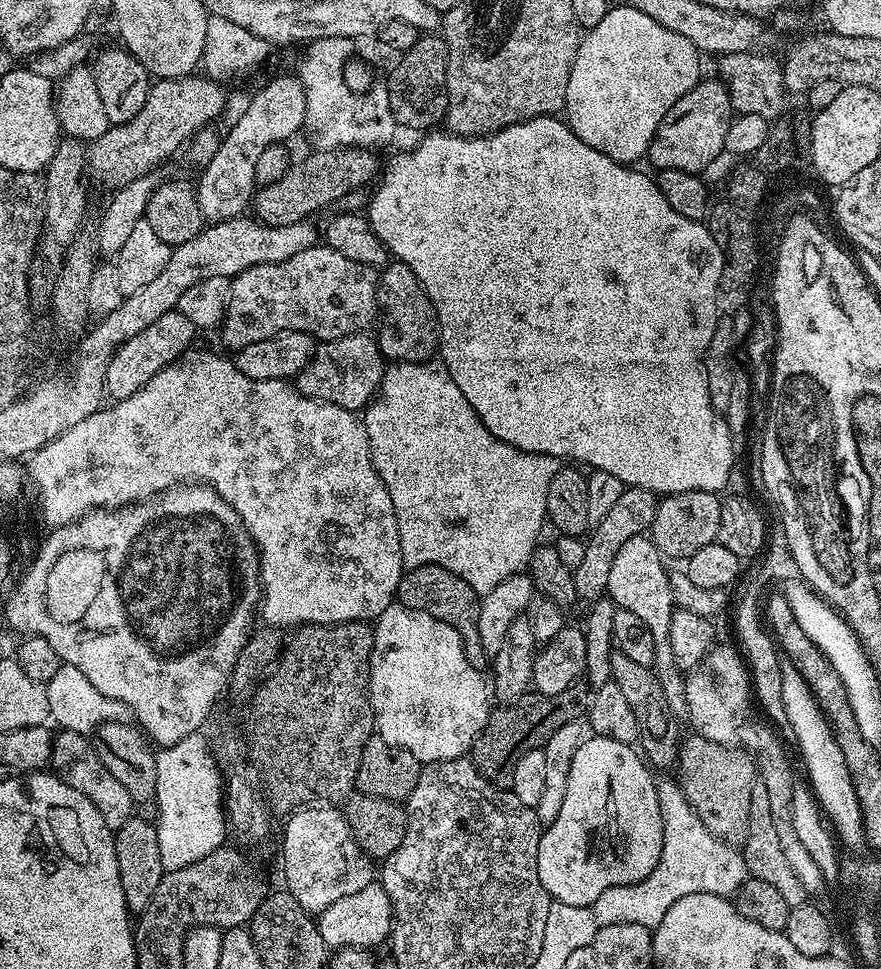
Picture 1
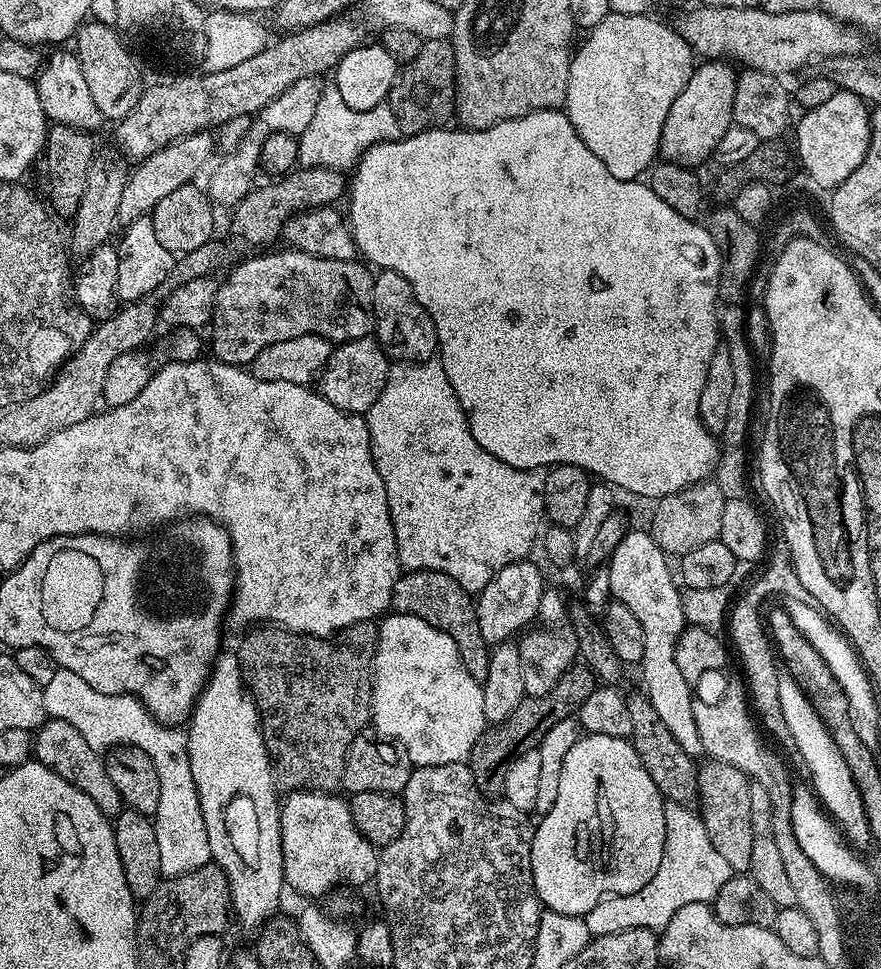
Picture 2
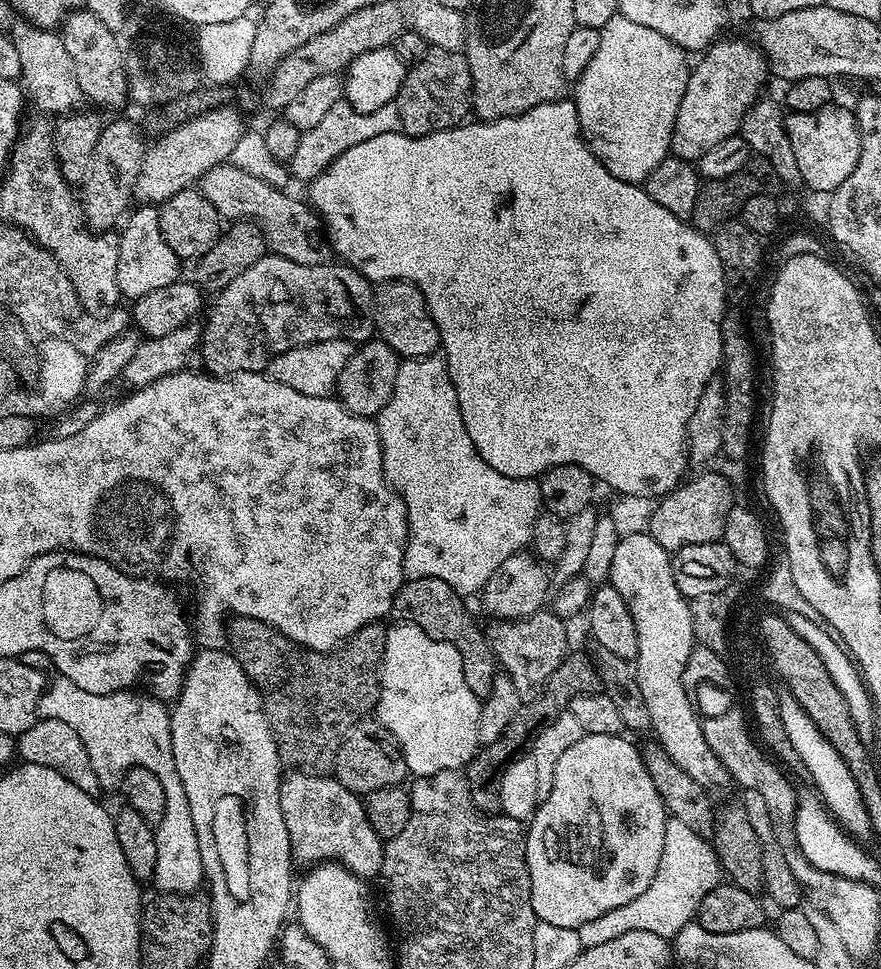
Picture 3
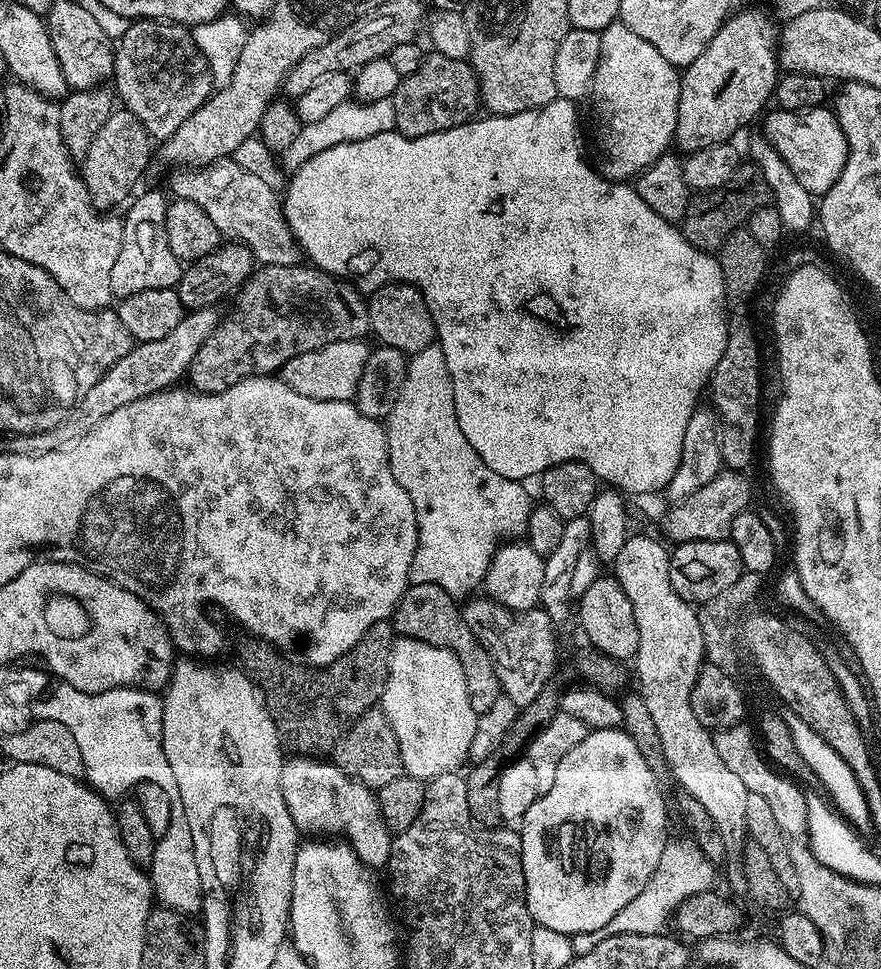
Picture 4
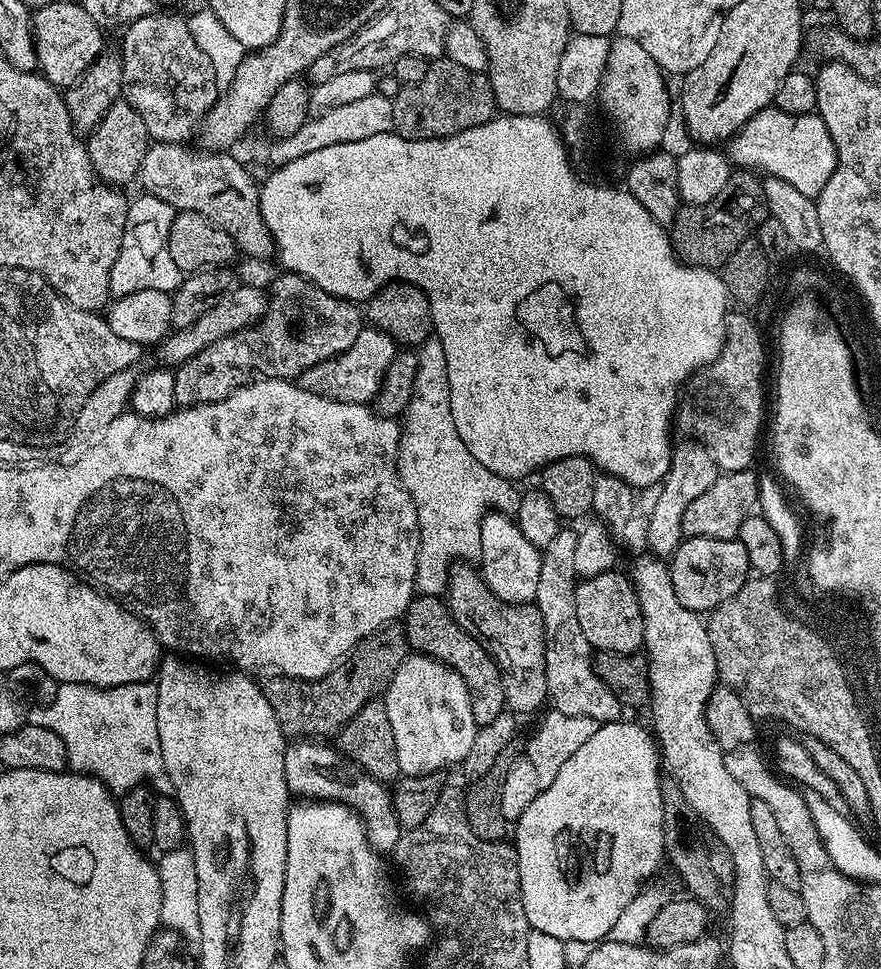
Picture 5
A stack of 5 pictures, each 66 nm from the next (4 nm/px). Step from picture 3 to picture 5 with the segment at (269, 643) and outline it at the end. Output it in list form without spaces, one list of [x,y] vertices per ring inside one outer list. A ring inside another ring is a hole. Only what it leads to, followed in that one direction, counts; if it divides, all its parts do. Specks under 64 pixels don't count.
[[[399,623],[381,628],[365,636],[330,674],[317,680],[291,680],[274,676],[263,681],[262,687],[280,728],[288,738],[335,737],[341,728],[366,706],[366,702],[383,697],[388,691],[398,666],[410,655],[408,639]]]

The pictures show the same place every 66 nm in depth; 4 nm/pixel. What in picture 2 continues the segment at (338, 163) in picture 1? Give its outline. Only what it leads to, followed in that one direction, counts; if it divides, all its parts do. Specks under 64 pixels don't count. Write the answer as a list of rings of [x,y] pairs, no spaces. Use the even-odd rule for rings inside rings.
[[[325,166],[299,167],[293,169],[284,177],[279,177],[268,183],[270,184],[253,187],[246,198],[240,200],[231,209],[232,232],[238,239],[245,240],[248,244],[273,245],[270,243],[275,238],[279,239],[281,237],[284,223],[291,216],[303,212],[303,210],[311,210],[311,208],[337,203],[336,200],[341,195],[341,198],[345,195],[348,186],[347,177],[339,169]],[[272,204],[276,204],[276,212],[272,212]]]

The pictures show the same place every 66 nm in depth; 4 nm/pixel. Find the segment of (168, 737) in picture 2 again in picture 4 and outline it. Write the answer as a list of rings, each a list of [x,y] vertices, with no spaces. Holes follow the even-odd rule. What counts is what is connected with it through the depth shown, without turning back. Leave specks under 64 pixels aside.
[[[63,682],[55,686],[56,689],[53,687],[33,704],[32,715],[38,720],[62,722],[62,726],[74,734],[74,742],[78,742],[78,751],[82,754],[83,779],[91,787],[101,794],[108,794],[112,776],[125,776],[129,785],[154,782],[170,794],[170,827],[157,839],[150,865],[154,900],[159,907],[169,908],[171,912],[199,913],[202,897],[198,862],[194,862],[194,838],[190,822],[186,822],[178,782],[174,782],[174,770],[170,762],[166,762],[162,746],[163,699],[155,691],[139,686],[105,692],[83,692]]]

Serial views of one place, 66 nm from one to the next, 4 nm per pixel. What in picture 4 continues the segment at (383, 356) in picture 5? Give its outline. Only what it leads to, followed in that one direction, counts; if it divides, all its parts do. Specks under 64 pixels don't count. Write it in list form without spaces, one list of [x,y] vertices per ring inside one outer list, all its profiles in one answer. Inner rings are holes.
[[[364,338],[330,342],[318,350],[298,354],[280,368],[278,379],[286,386],[290,386],[294,394],[303,394],[305,398],[318,398],[318,402],[351,401],[356,395],[358,382],[368,365],[370,351],[368,342]]]

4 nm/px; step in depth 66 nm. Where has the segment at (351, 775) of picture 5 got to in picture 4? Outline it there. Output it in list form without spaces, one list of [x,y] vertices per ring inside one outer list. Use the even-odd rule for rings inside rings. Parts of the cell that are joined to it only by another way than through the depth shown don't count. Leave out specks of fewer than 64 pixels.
[[[289,755],[282,766],[282,802],[301,833],[315,828],[325,828],[328,834],[341,832],[367,868],[379,870],[387,865],[394,834],[378,810],[375,791],[352,780],[336,764],[324,758]]]

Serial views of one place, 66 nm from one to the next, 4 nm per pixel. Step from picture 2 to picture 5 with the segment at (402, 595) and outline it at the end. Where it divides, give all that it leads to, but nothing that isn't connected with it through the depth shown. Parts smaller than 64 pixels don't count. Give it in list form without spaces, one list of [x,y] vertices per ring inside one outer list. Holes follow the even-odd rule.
[[[417,595],[402,617],[402,627],[413,653],[442,661],[447,668],[459,674],[462,682],[466,682],[477,725],[494,722],[498,714],[506,711],[500,668],[495,659],[475,638],[466,634],[458,622],[454,622],[447,603],[440,596]]]

